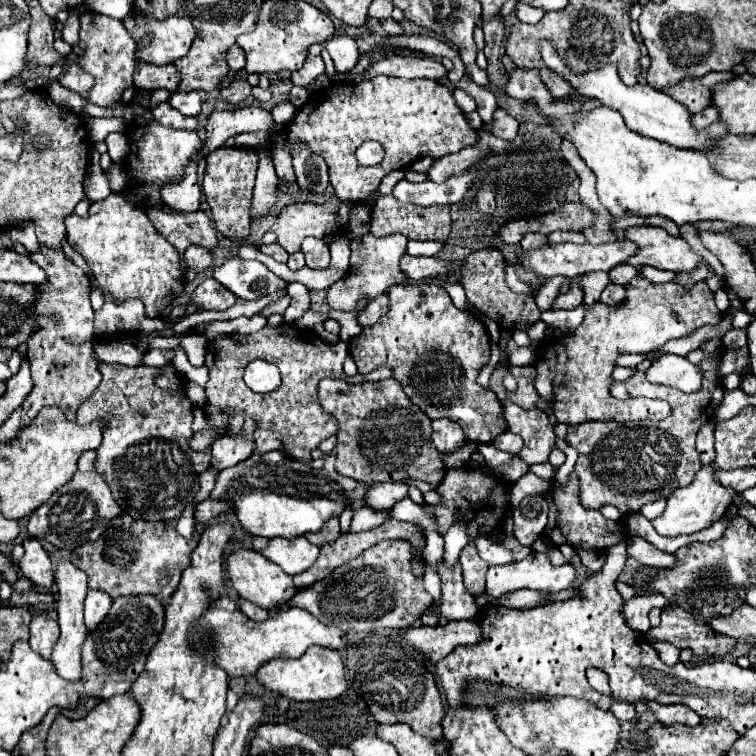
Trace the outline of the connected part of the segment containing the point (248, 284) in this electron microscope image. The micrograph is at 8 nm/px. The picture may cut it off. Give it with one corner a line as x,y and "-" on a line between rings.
230,258
224,264
214,266
212,276
214,280
218,280
222,286
226,286
230,292
244,300
260,300
288,286
282,278
278,278
258,260

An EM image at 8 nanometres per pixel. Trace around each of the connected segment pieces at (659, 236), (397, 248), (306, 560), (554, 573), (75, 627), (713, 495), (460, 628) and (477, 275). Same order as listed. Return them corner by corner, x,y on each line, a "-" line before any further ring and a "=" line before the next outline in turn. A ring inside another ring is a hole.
634,226
626,230
626,238
640,246
638,256
628,264
648,264
658,270
692,272
704,258
698,256
682,236
670,236
662,228
=
364,234
364,236
352,238
350,240
350,250
352,250
350,268
342,280
338,280
336,284
332,284
328,288
328,298
326,298
328,306
332,310
350,312
358,306
360,300
374,300
376,296
384,294
390,286
406,284
408,276
400,268
400,258
406,252
406,244
408,244
408,238
402,234
394,234
394,236
386,236
386,238
376,238
372,234
=
304,536
298,538
272,538
262,554
278,564
286,574
296,576
308,570
320,554
320,548
310,544
=
532,552
528,558
514,564
490,566
486,578
486,594
500,598
508,592
522,588
558,592
570,588
572,582
574,582
574,568
570,564
552,566
546,554
=
70,558
66,562
58,562
58,568
54,572
56,586
58,586
58,598
56,598
56,610
58,610
58,624
60,624
60,640
54,646
52,652
52,664
58,670
58,674
66,680
80,680
80,646
86,638
86,624
84,624
84,598
88,590
88,576
84,570
80,570
=
702,466
688,486
682,486
670,494
664,514
660,518
652,520
652,526
662,536
680,536
680,534
700,532
704,528
710,528
716,520
720,520
724,516
728,506
734,502
736,494
738,492
734,488
722,486
716,480
716,470
712,466
=
450,620
446,626
416,626
400,630
400,638
418,648
434,664
460,644
476,644
478,636
480,632
474,620
=
484,248
470,254
462,264
462,286
466,290
468,300
490,320
494,320
500,328
508,330
528,330
540,318
540,310
534,302
534,296
516,294
506,286
504,280
504,256
496,248

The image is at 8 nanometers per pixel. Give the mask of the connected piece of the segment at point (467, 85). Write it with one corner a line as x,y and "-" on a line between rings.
462,78
456,88
466,90
468,94
472,94
472,98
476,100
476,110
480,114
480,118
484,120
484,124
492,122
493,113
497,109
497,99
495,95
486,87
478,86
466,78

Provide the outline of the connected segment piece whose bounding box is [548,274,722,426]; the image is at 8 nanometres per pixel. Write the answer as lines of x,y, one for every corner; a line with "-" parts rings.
634,276
626,286
626,298
618,306
606,306
596,302
592,306
584,304
584,320
582,324
566,334
562,340
550,342
550,350
556,354
556,372
554,372
554,416
558,422
578,426
588,420
616,420
616,422
632,422
632,420
664,420
670,416
670,404
664,400
636,398
636,400
618,400
610,394
611,374
616,368
616,360
622,354
648,354
662,348
672,338
690,336
704,324
718,324
722,312
714,304
714,292
706,286
706,282
696,282
692,286
682,286
676,282
654,284
644,276

